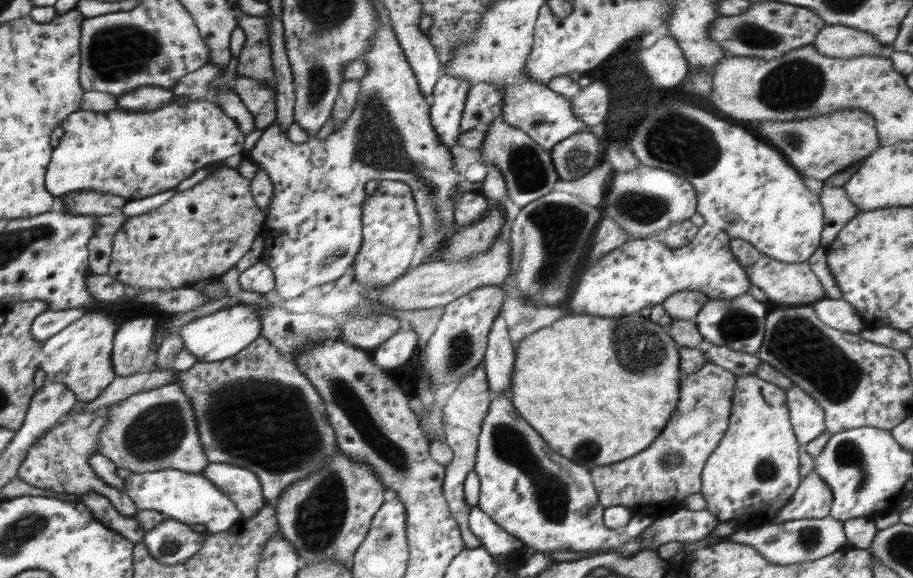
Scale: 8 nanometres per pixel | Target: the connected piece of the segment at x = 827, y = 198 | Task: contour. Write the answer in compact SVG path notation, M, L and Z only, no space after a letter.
M825 182L819 199L825 222L821 232L821 246L826 247L836 238L842 227L862 210L850 202L843 187L829 186Z

